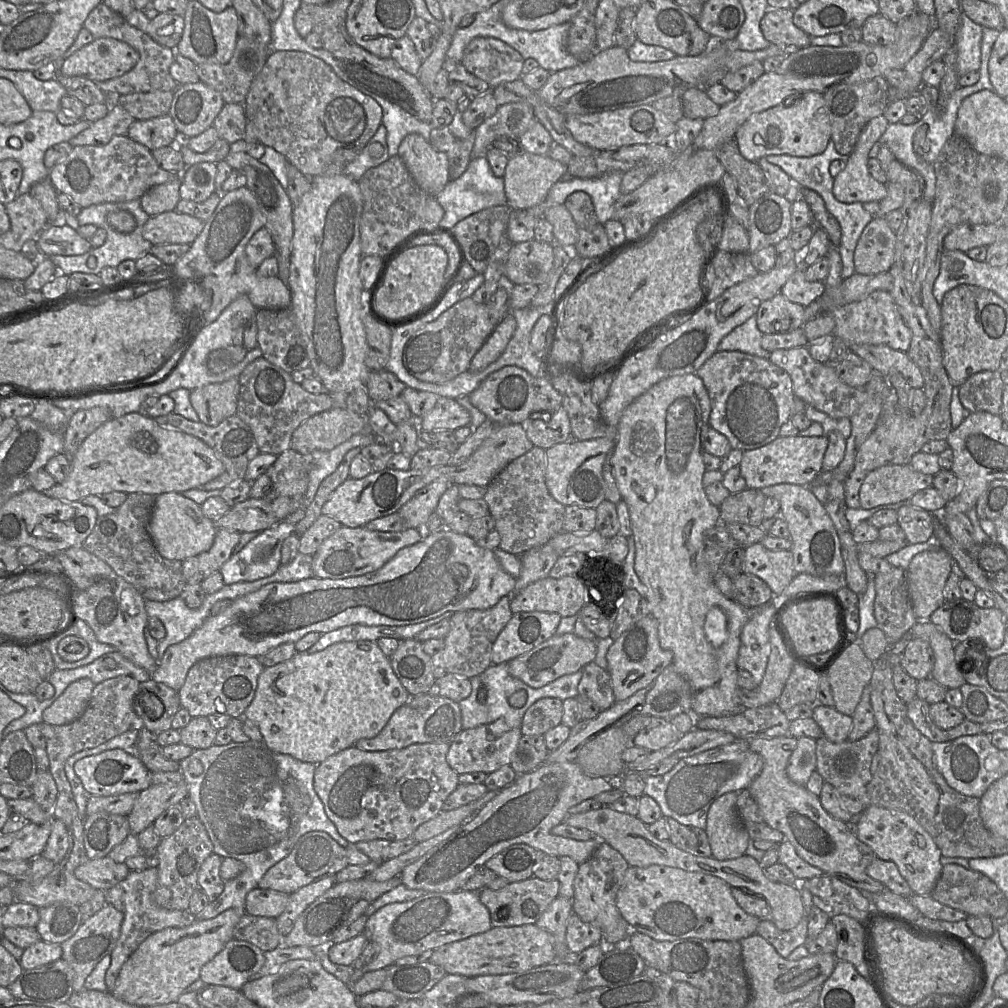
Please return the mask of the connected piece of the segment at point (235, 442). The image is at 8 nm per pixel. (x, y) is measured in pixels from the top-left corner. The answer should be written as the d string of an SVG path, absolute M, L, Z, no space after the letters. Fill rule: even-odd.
M175 412L159 416L155 420L165 428L179 430L201 439L213 449L216 456L221 460L224 465L224 472L217 478L197 487L205 491L222 490L225 487L235 486L243 481L249 462L260 453L250 427L237 414L224 419L217 426L208 426L200 421L191 421Z

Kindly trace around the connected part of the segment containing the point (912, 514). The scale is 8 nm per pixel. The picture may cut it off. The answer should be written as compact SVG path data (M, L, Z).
M903 505L897 510L897 523L903 529L909 544L932 540L934 514L929 511Z

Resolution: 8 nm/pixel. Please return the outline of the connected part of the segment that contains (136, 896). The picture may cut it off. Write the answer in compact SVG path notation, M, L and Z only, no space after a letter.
M148 867L142 871L132 870L128 876L114 887L105 891L106 903L113 905L124 914L119 939L111 953L111 964L105 974L107 991L111 992L115 987L116 980L123 964L138 948L138 946L151 934L165 928L183 928L193 924L195 915L189 910L164 909L153 900L153 892L157 884L157 867Z

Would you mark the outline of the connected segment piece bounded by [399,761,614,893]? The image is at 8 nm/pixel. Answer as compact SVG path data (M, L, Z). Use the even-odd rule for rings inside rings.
M575 761L543 763L518 775L448 839L406 866L399 876L401 882L412 890L458 891L490 858L514 844L526 844L558 858L568 856L581 864L591 857L601 840L594 837L579 841L554 835L551 830L564 821L572 806L612 789L607 778L585 775Z

